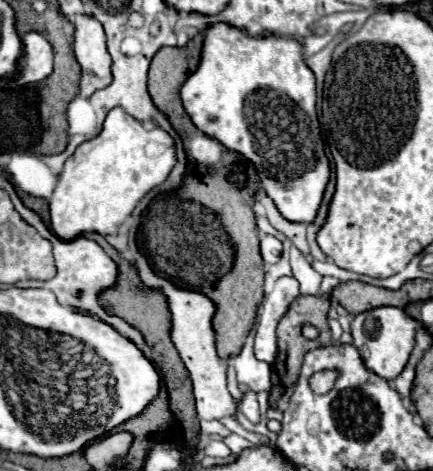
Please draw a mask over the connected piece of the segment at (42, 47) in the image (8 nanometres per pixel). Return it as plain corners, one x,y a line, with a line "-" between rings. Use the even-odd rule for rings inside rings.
40,33
22,35
24,53
18,61
18,81
36,83
52,73
52,47

